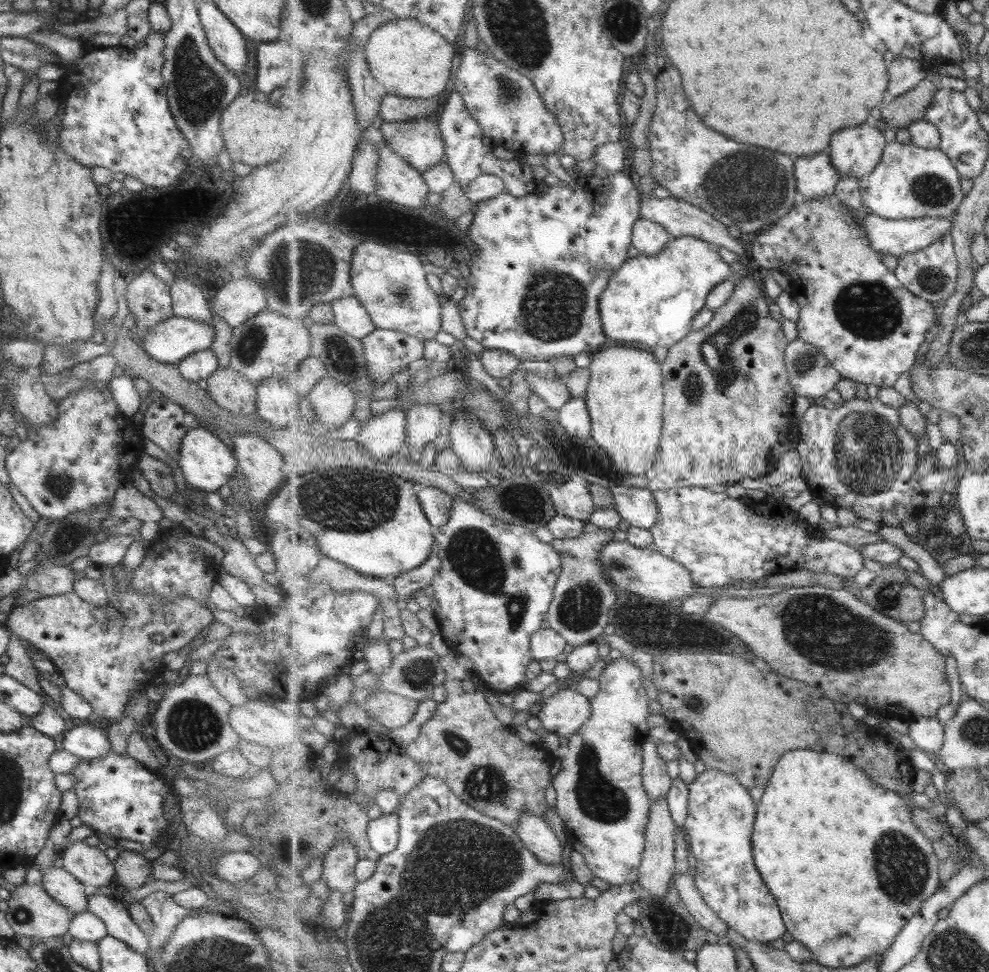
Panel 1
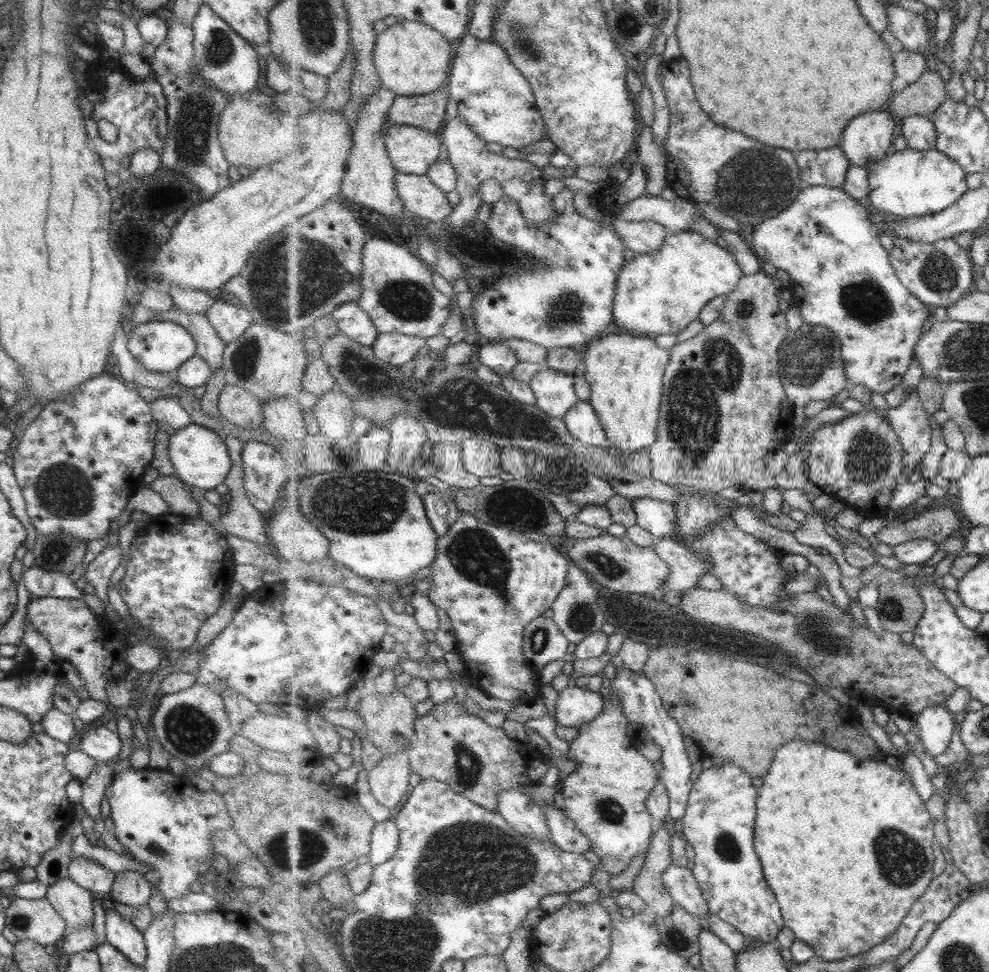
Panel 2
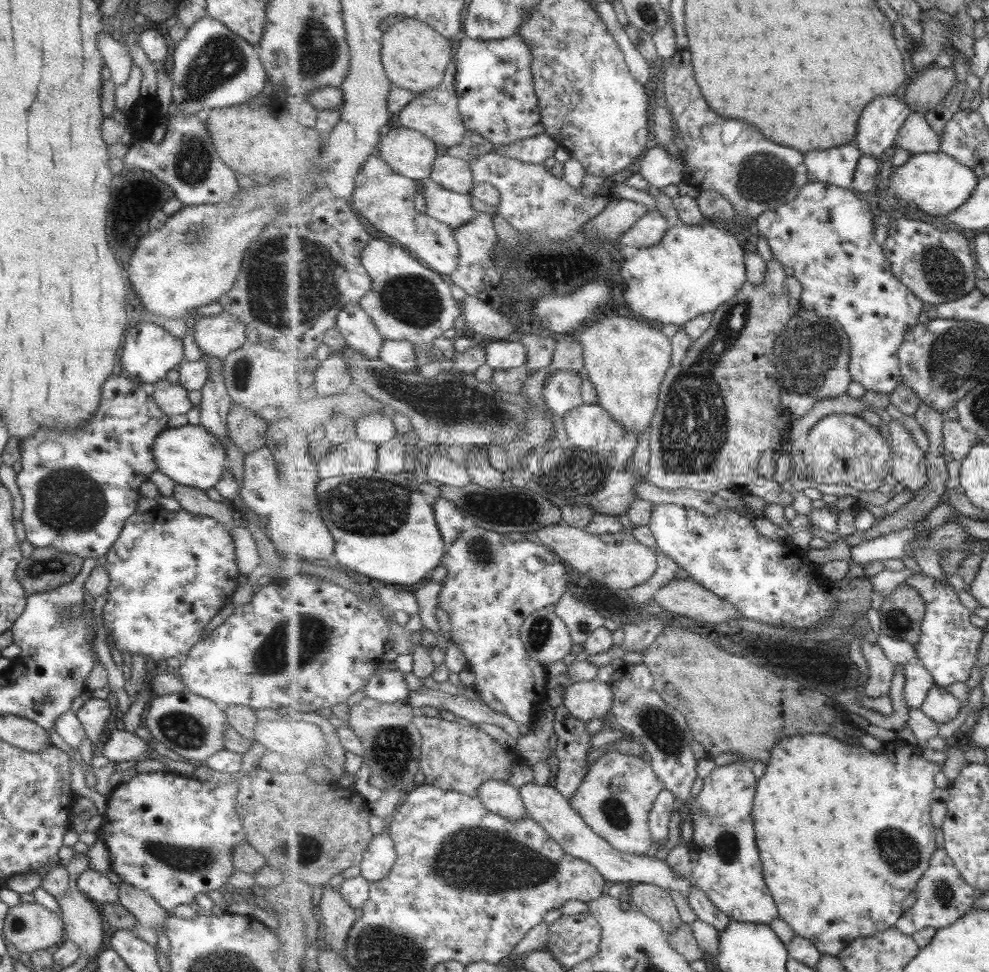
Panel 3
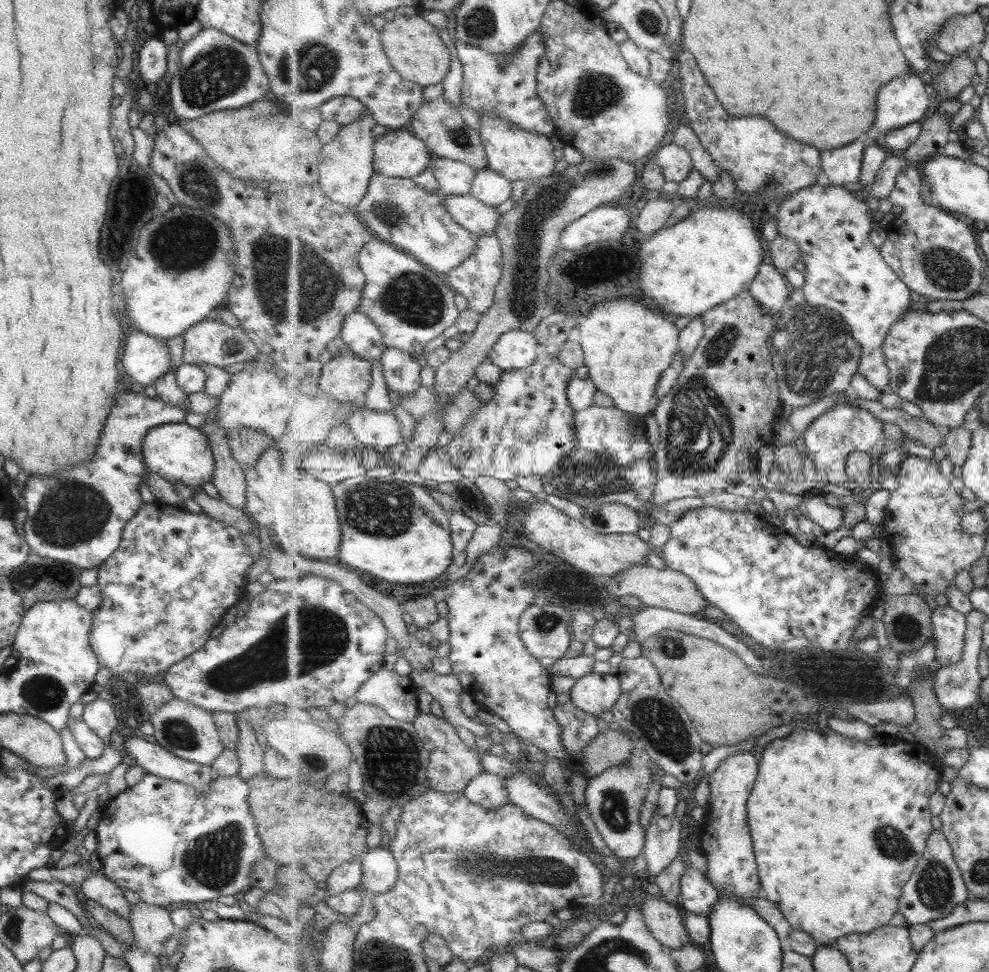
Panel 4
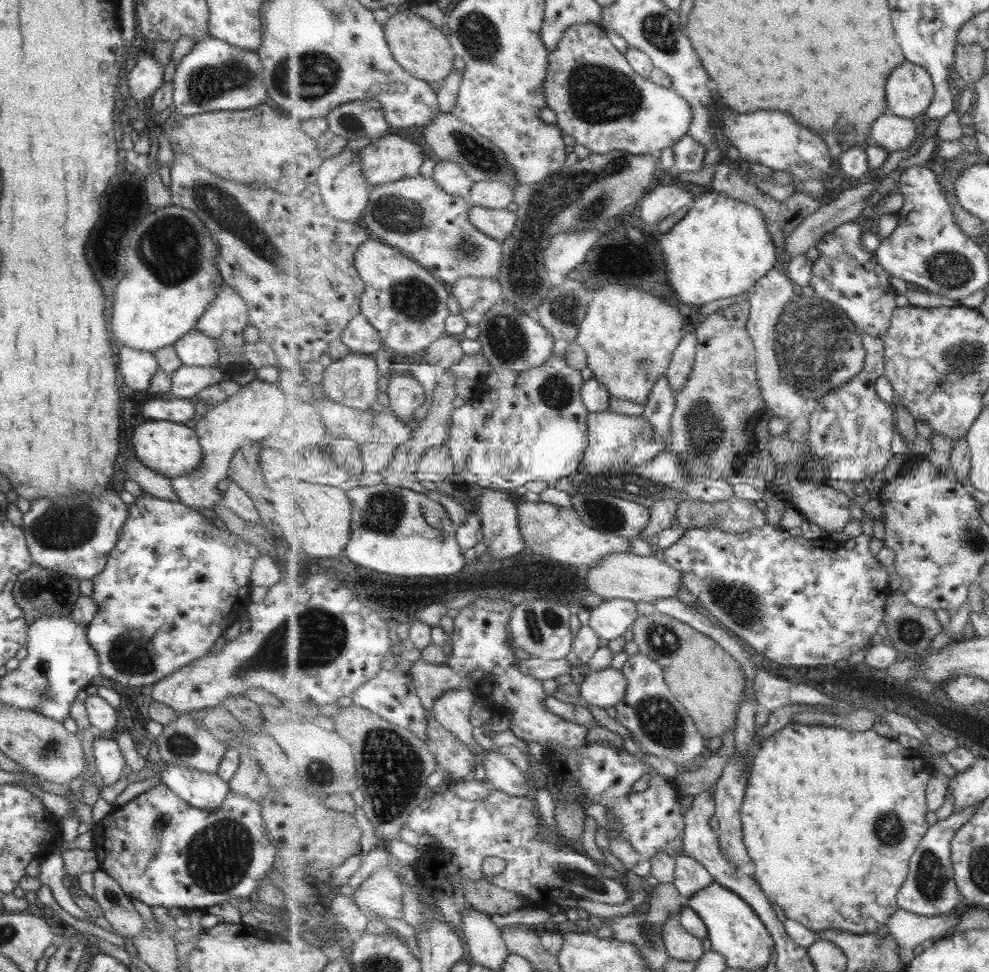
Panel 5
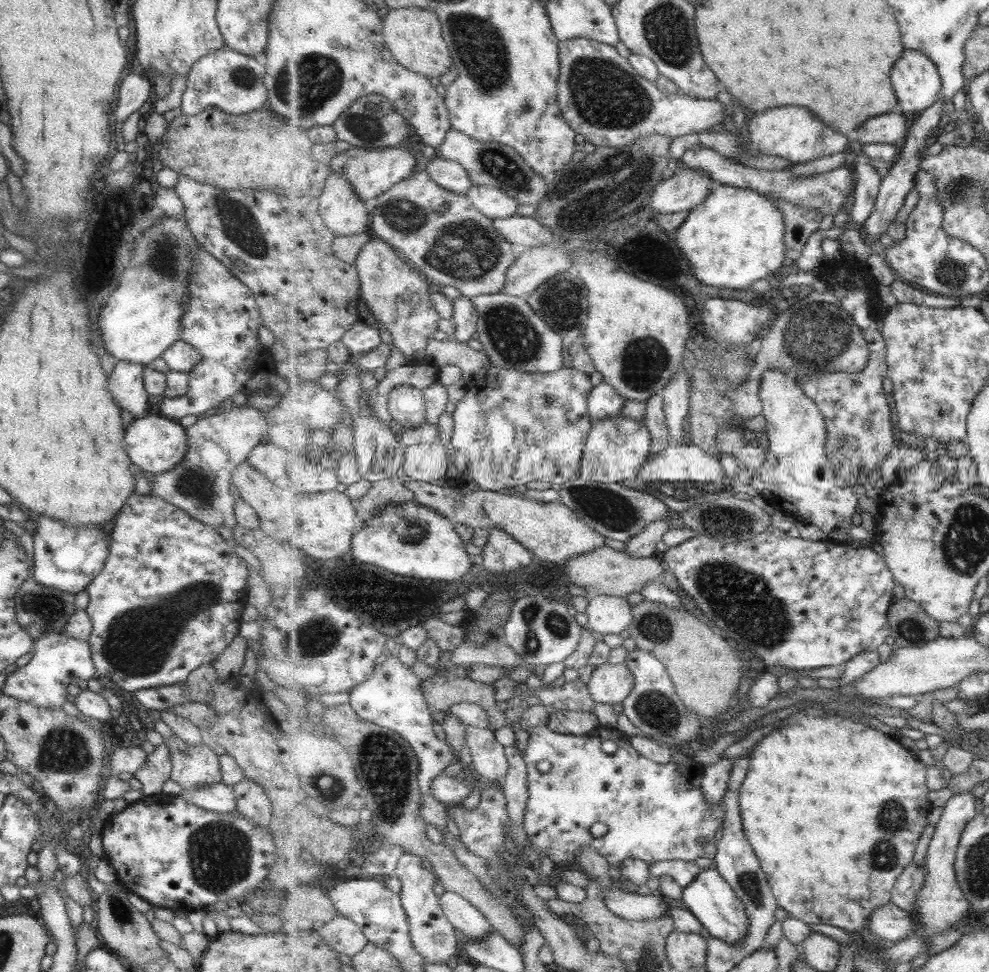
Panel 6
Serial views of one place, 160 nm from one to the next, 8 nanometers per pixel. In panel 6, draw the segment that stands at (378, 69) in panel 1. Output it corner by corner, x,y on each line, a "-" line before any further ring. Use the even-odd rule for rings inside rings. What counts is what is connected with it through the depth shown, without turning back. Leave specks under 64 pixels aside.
415,7
389,9
384,18
384,33
387,46
394,57
413,72
435,78
443,76
454,67
451,52
449,52
450,45
443,38
442,21
431,9

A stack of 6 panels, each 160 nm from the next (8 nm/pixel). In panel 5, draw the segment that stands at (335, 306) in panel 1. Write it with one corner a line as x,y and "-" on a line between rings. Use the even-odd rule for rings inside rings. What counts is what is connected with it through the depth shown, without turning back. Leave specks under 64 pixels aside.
363,314
351,320
340,339
349,346
352,353
375,356
382,350
382,336

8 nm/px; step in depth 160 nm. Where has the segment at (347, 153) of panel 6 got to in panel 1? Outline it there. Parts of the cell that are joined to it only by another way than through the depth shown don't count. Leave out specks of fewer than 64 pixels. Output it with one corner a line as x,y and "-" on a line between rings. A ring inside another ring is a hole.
439,116
384,121
381,139
411,166
424,173
446,156
446,141
440,128

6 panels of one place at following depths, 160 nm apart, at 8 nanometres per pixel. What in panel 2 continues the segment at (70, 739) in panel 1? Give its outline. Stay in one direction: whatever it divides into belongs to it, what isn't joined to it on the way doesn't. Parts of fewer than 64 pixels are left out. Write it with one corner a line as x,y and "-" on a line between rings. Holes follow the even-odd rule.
86,728
78,750
95,760
98,765
117,757
121,745
118,734
110,732
107,728

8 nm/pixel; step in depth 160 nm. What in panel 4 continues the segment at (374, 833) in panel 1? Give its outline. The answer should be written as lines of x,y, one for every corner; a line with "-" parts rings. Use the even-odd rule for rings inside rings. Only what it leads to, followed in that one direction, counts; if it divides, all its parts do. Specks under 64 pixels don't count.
373,848
363,858
362,886
373,894
383,894
396,885
399,866
387,848

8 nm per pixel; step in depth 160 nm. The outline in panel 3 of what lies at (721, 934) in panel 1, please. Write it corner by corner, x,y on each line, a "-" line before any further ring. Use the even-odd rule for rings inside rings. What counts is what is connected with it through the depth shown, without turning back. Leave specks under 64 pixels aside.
528,783
519,788
523,802
530,812
531,818
543,825
543,828
550,833
551,838
559,842
559,845
572,856
581,858
598,868
606,880
621,882
623,885
645,883
657,885
665,890
675,890
687,898
692,889
692,882
687,877
677,874
665,860
658,860
650,853
645,856
635,856
617,850
599,836
571,806
570,800
561,792
551,786
537,786

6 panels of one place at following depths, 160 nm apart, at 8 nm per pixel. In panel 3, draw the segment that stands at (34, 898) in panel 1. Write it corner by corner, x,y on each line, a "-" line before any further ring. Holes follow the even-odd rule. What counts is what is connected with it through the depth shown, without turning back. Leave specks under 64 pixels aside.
19,901
8,908
3,934
19,952
48,949
64,940
60,915
38,903

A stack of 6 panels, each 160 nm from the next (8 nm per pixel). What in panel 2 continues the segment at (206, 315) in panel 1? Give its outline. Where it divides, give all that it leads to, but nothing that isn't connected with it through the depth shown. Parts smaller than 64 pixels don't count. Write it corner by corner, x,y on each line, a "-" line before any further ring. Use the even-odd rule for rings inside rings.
172,305
167,312
159,314
159,319
178,324
191,333
196,344
195,355
199,355
209,365
211,374
221,369
222,352
226,344
216,335
204,314
183,314

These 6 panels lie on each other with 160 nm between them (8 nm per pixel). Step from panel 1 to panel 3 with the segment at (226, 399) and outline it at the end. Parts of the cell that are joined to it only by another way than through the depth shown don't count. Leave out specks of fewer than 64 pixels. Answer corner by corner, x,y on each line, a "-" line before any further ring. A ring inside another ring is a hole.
235,404
230,406
226,416
227,436
244,454
261,448
266,443
267,422
260,416

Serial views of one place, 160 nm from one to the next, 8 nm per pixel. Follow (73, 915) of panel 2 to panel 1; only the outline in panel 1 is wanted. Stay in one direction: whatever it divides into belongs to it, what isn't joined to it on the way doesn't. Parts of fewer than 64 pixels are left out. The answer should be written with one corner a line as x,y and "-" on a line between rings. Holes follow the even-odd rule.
60,867
47,868
40,873
40,885
50,897
75,915
86,910
88,890
76,878

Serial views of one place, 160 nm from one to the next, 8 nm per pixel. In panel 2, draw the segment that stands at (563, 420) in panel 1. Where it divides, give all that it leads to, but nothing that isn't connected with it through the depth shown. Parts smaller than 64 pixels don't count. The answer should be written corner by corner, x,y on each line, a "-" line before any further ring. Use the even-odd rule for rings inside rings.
577,401
563,419
571,434
581,442
602,446
618,454
590,401

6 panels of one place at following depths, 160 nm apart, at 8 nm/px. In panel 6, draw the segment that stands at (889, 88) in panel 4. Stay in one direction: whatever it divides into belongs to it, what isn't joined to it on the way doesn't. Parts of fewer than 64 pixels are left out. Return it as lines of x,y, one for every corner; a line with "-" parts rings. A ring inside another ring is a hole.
914,48
904,49
891,78
898,95
898,111
905,114
922,113
933,106
944,85
938,65
926,52

